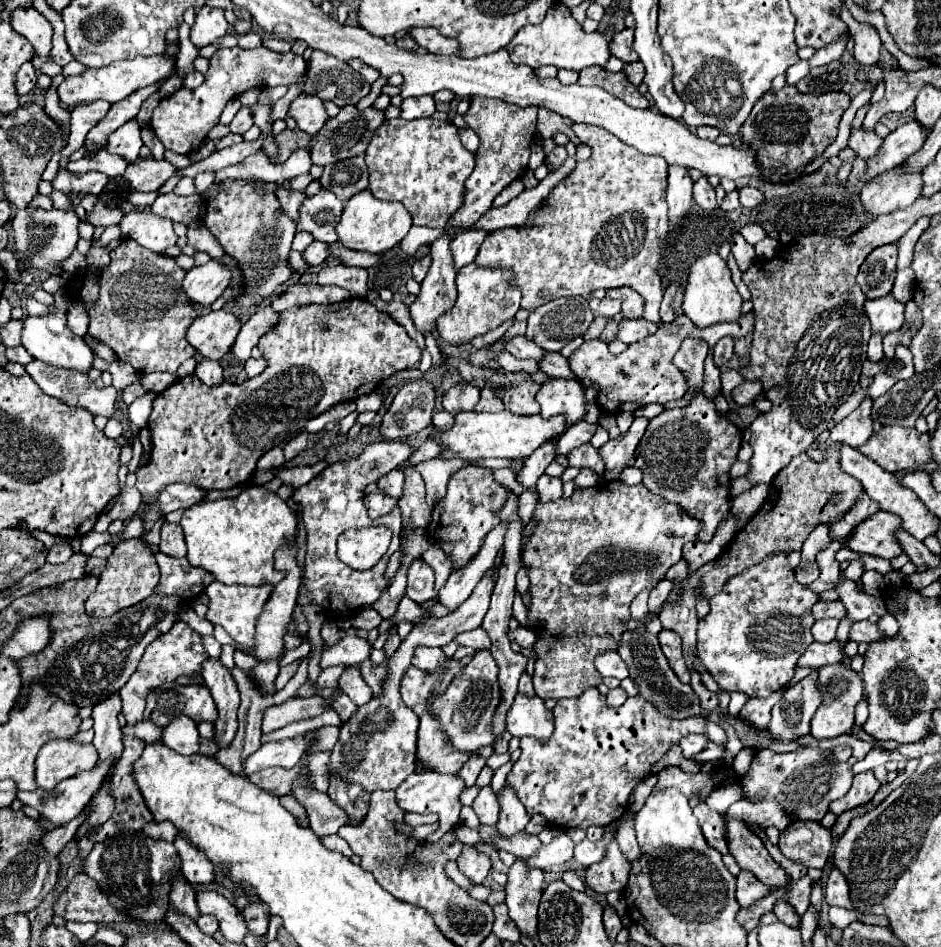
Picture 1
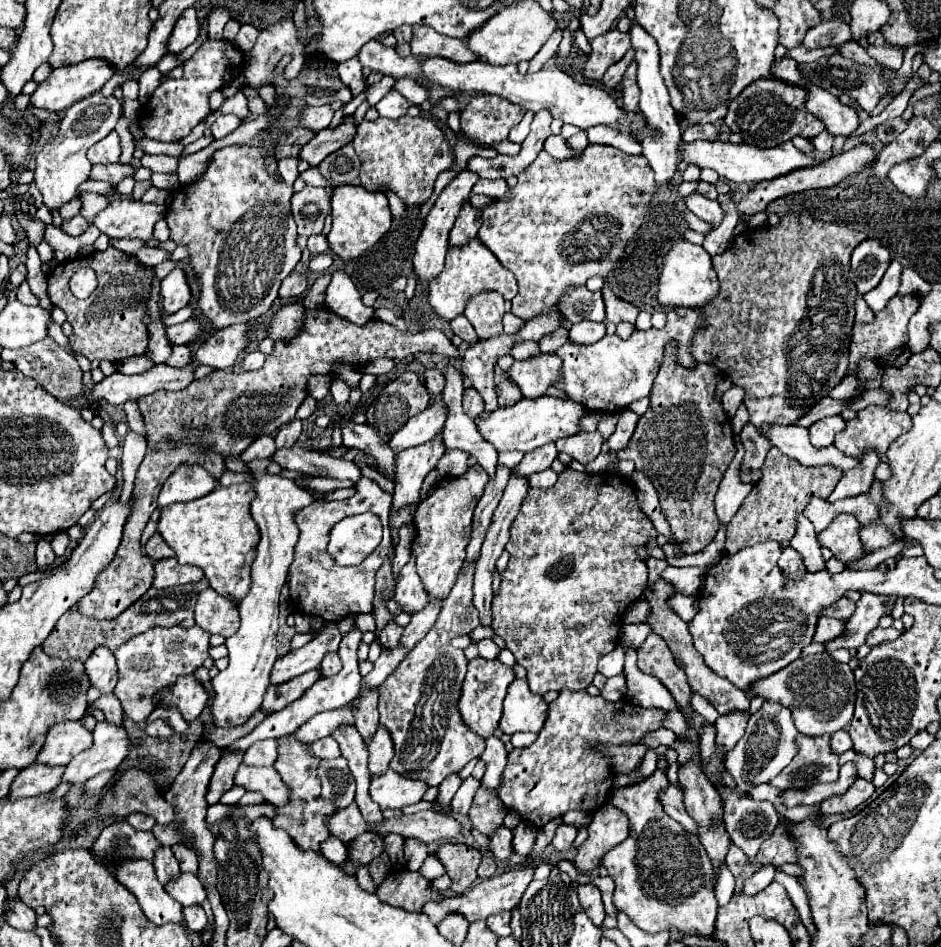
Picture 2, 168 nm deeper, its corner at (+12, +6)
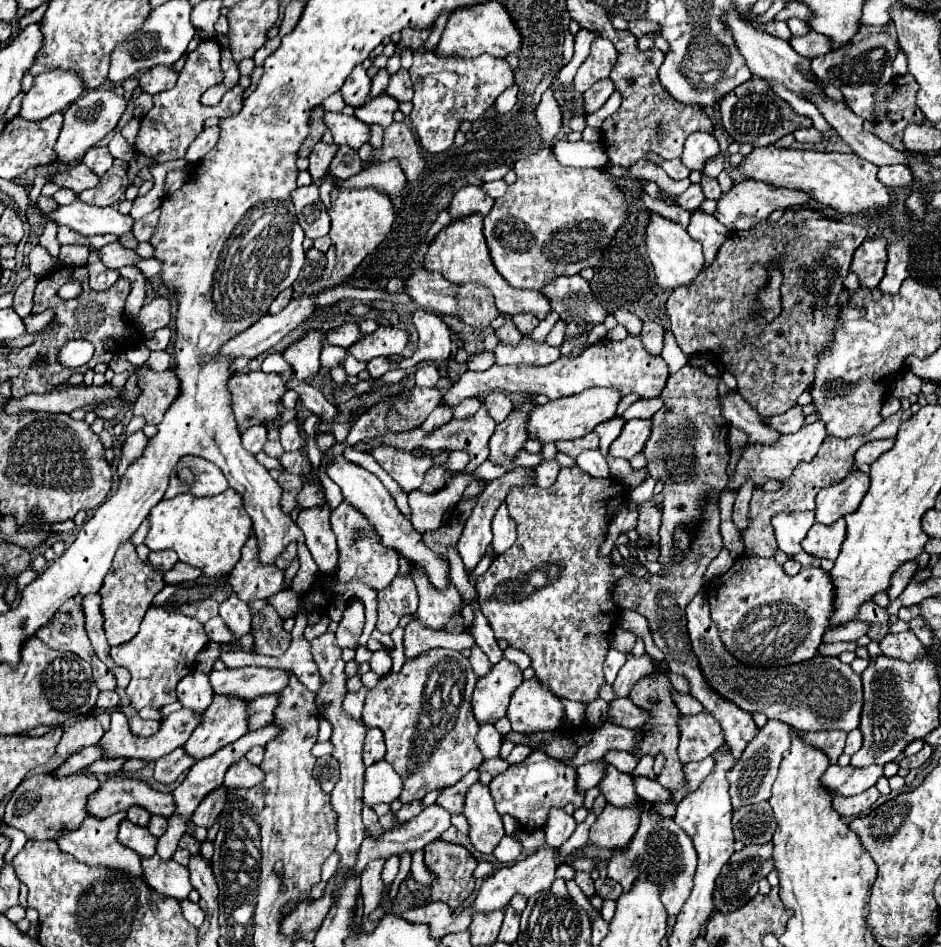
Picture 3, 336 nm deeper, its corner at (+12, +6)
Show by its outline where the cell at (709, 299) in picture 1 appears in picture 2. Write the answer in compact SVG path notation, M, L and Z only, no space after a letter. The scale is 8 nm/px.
M677 240L663 264L663 272L659 278L659 294L657 294L659 302L671 308L679 308L679 306L699 308L711 302L713 296L719 294L719 290L721 290L721 284L717 280L717 274L713 272L709 252L703 246L691 244L687 240Z

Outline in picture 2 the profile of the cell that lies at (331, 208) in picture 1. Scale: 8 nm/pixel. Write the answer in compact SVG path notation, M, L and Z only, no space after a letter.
M305 186L291 198L291 214L297 222L297 232L301 236L321 234L325 216L329 214L329 194L325 188Z

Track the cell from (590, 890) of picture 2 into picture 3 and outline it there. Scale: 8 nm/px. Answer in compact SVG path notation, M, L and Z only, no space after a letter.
M577 872L577 874L575 874L575 882L579 884L579 888L583 890L583 894L585 894L585 896L593 896L593 894L595 894L593 880L591 880L589 872Z

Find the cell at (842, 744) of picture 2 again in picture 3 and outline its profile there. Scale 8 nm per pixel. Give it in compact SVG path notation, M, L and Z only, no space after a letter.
M851 730L847 734L847 744L845 744L845 752L847 754L855 754L863 744L863 738L861 738L861 732L859 730Z

